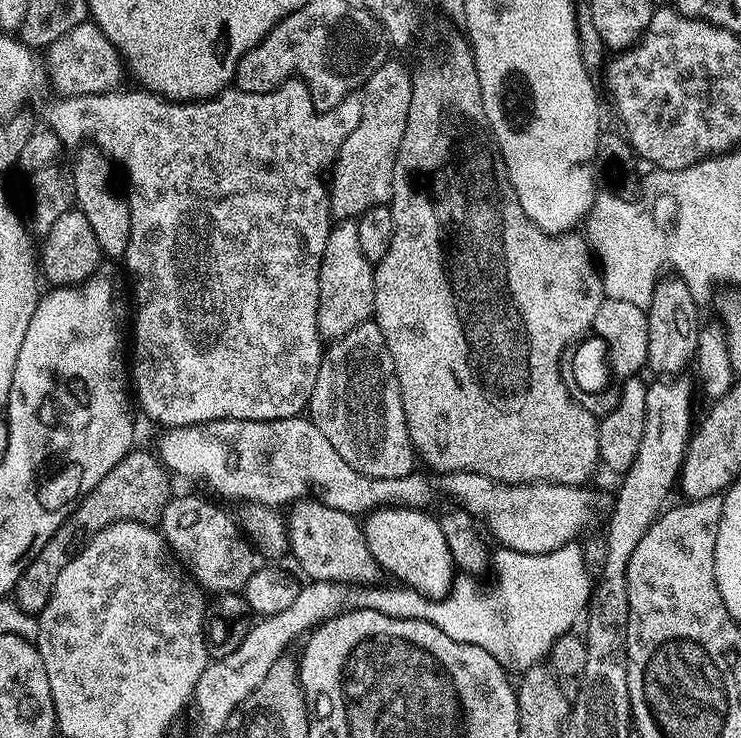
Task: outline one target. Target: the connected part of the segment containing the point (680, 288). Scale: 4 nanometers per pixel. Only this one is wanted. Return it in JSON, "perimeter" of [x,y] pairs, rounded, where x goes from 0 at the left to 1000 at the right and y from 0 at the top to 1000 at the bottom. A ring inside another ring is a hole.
{"perimeter":[[[892,377],[885,381],[885,390],[872,419],[876,436],[876,457],[873,459],[873,497],[881,499],[885,507],[901,512],[916,505],[923,492],[939,481],[942,453],[947,430],[946,413],[939,401],[931,398],[926,382],[916,377]]]}

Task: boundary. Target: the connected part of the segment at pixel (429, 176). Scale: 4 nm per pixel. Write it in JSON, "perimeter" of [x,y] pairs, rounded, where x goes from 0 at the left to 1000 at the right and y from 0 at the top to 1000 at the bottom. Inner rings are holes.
{"perimeter":[[[625,47],[615,49],[611,54],[602,56],[599,65],[586,66],[584,70],[579,73],[578,81],[568,84],[567,93],[560,93],[556,106],[556,126],[553,127],[553,154],[548,160],[548,182],[543,182],[543,198],[537,203],[534,218],[532,220],[526,286],[529,290],[529,321],[526,322],[524,335],[517,337],[516,346],[505,358],[505,367],[502,371],[505,377],[505,415],[502,416],[502,421],[507,439],[513,444],[516,458],[526,474],[526,485],[532,491],[532,501],[537,512],[543,550],[545,551],[548,572],[551,573],[551,591],[556,595],[556,606],[560,617],[565,619],[565,622],[568,618],[568,621],[588,638],[588,642],[598,642],[601,640],[638,640],[640,642],[650,642],[652,645],[667,648],[668,650],[676,650],[679,656],[722,656],[725,653],[738,653],[742,656],[775,656],[783,659],[794,653],[794,649],[799,645],[799,638],[807,634],[810,629],[810,611],[807,610],[807,583],[810,581],[810,576],[806,565],[798,564],[796,560],[788,554],[781,541],[775,535],[773,527],[764,519],[762,505],[760,503],[756,505],[756,486],[762,486],[764,474],[761,480],[761,470],[764,470],[765,466],[768,466],[768,469],[776,467],[779,462],[799,444],[799,436],[807,421],[807,415],[818,405],[815,398],[815,381],[811,379],[806,359],[802,356],[802,347],[796,340],[796,332],[784,316],[781,320],[781,313],[773,312],[754,317],[734,314],[704,285],[704,279],[698,274],[695,266],[692,266],[691,256],[686,252],[686,237],[680,229],[675,205],[671,203],[669,192],[664,188],[664,180],[659,171],[659,161],[656,160],[656,149],[650,144],[650,127],[645,117],[645,95],[640,89],[637,61],[632,58]]]}

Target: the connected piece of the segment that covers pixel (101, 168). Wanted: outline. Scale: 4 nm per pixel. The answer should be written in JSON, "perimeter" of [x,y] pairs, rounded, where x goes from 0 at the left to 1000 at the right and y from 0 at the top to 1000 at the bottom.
{"perimeter":[[[120,198],[103,211],[103,218],[94,226],[97,241],[97,264],[101,280],[121,301],[121,312],[127,312],[127,322],[132,322],[132,333],[142,348],[166,348],[170,333],[175,328],[175,290],[171,275],[165,274],[151,262],[146,251],[146,228],[148,218],[134,201]]]}

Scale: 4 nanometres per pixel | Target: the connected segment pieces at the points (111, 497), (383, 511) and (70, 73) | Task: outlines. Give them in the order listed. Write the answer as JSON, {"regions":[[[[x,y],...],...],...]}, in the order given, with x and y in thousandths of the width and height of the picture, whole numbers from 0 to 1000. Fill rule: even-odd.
{"regions":[[[[179,610],[170,614],[165,626],[159,626],[159,631],[154,631],[154,637],[148,637],[148,642],[143,642],[143,648],[138,648],[138,653],[132,653],[132,659],[127,659],[127,664],[121,664],[121,669],[116,669],[108,679],[107,696],[99,698],[88,705],[84,713],[78,713],[67,734],[62,734],[54,749],[32,766],[32,776],[24,783],[19,798],[19,814],[23,822],[32,829],[53,832],[62,821],[73,799],[73,789],[78,789],[78,778],[84,778],[89,762],[104,753],[112,745],[115,736],[143,713],[166,705],[215,711],[227,679],[235,671],[235,663],[227,657],[229,645],[221,630],[204,611],[201,612]]],[[[509,688],[506,694],[495,695],[489,705],[489,717],[491,721],[491,733],[499,745],[499,751],[505,751],[509,764],[520,776],[524,775],[529,780],[536,780],[541,793],[559,798],[576,808],[579,813],[595,813],[603,808],[610,797],[613,785],[613,766],[610,763],[610,752],[602,740],[602,729],[594,717],[592,703],[587,698],[576,699],[576,692],[565,688]]],[[[115,30],[100,35],[100,41],[89,41],[78,57],[73,57],[62,66],[65,87],[62,81],[62,103],[70,107],[70,114],[77,119],[82,131],[89,130],[136,130],[140,125],[155,125],[163,118],[162,114],[170,108],[170,93],[167,80],[162,77],[162,69],[151,61],[148,51],[138,46],[131,33]]]]}

